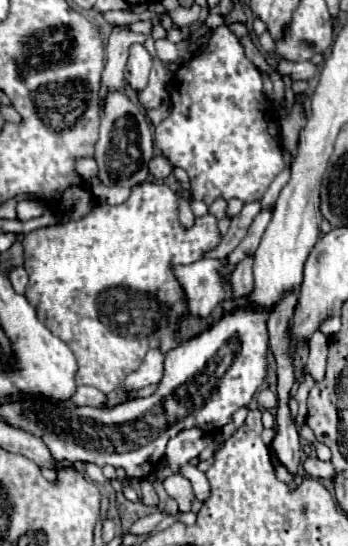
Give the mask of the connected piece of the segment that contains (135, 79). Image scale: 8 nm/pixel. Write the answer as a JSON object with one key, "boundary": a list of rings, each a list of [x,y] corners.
{"boundary":[[[143,44],[129,46],[129,60],[125,68],[125,80],[133,90],[143,90],[147,86],[151,70],[151,54],[145,50]]]}

